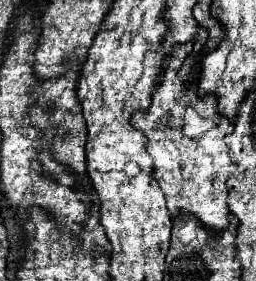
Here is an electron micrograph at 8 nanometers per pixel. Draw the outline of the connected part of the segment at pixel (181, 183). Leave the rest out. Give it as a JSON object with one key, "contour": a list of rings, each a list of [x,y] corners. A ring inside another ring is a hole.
{"contour":[[[192,42],[174,46],[172,62],[162,74],[158,88],[152,92],[150,108],[144,114],[138,110],[138,114],[132,116],[132,124],[148,138],[148,154],[154,160],[154,178],[166,196],[172,218],[186,210],[198,216],[206,228],[222,232],[230,214],[226,180],[234,172],[234,162],[230,160],[230,150],[224,138],[236,128],[236,124],[232,126],[218,114],[216,96],[210,94],[200,98],[194,84],[184,88],[184,82],[176,72],[190,54]]]}

